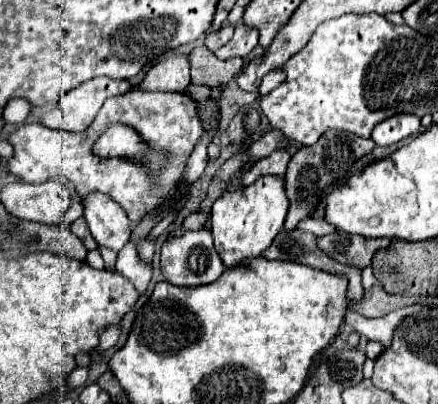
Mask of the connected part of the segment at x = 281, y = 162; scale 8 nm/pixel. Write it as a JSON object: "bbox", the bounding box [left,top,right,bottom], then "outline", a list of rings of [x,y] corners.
{"bbox":[244,150,290,186],"outline":[[[278,150],[278,152],[272,152],[268,158],[256,162],[248,172],[244,172],[244,186],[250,186],[254,184],[260,176],[266,176],[266,174],[272,174],[272,176],[280,176],[284,178],[284,172],[286,172],[286,164],[290,160],[290,154],[286,150]]]}

